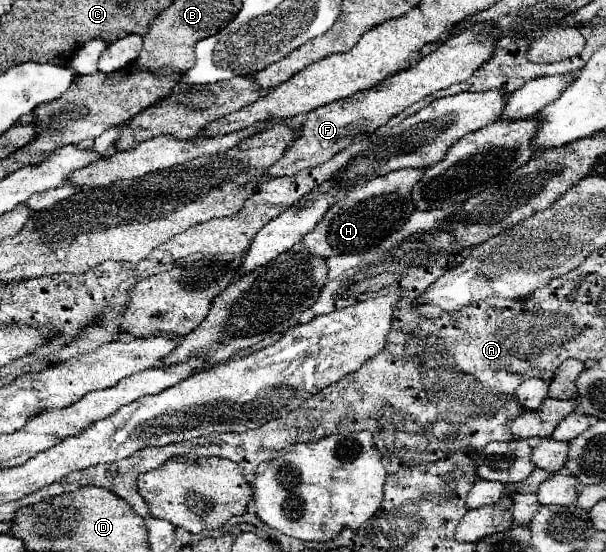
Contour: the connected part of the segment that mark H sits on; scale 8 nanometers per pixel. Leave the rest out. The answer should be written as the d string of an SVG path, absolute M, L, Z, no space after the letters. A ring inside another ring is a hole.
M398 170L396 174L386 174L384 178L372 178L364 182L364 186L356 186L356 190L348 190L330 210L324 214L324 218L318 222L316 230L308 232L300 246L306 248L312 256L330 258L338 254L364 254L372 248L376 248L382 240L392 236L396 230L402 228L402 224L408 220L408 206L410 212L414 210L410 190L420 180L420 174L424 170ZM372 196L372 204L368 206L354 206L358 202L366 202L366 198Z

